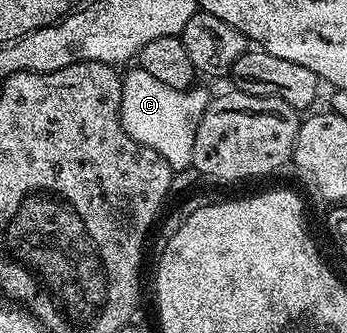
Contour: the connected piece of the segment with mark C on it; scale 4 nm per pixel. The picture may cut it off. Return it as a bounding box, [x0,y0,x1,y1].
[119,67,209,170]

